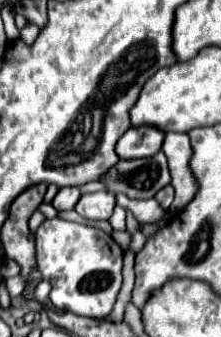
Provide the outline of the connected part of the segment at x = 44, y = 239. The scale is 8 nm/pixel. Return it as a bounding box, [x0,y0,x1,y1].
[36,217,122,319]

